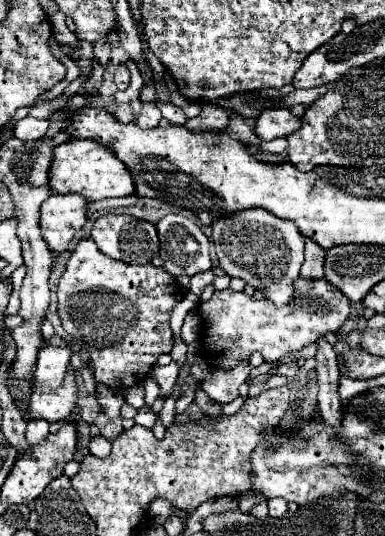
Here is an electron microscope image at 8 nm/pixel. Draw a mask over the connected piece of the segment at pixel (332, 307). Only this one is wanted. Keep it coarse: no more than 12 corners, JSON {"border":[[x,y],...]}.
{"border":[[299,277],[293,305],[243,291],[201,301],[199,353],[231,371],[337,333],[351,303]]}

